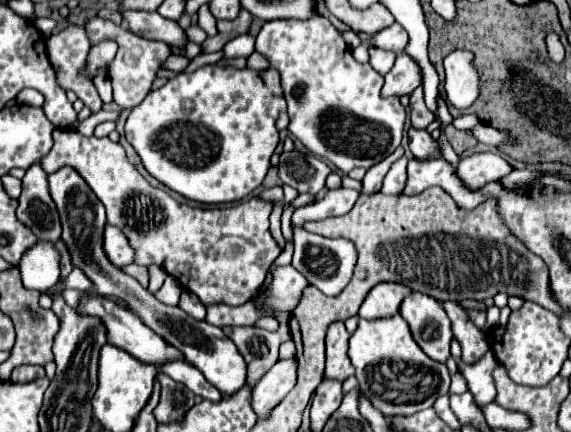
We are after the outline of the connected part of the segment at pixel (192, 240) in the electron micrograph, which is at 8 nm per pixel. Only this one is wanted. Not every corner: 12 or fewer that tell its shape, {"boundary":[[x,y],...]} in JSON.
{"boundary":[[55,129],[127,235],[205,305],[243,305],[281,253],[261,197],[179,205],[109,137]]}

